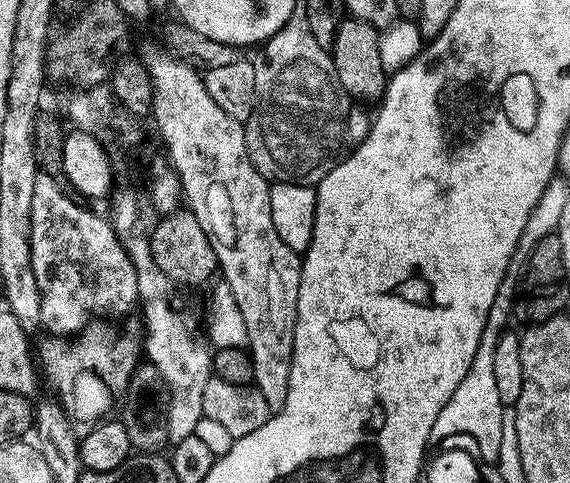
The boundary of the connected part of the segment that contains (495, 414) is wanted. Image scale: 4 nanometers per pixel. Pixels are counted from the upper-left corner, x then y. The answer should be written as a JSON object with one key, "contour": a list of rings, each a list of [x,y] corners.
{"contour":[[[506,276],[501,280],[500,290],[497,292],[495,302],[492,303],[491,310],[488,311],[487,322],[480,334],[479,348],[473,356],[468,373],[456,387],[448,402],[444,404],[438,418],[435,418],[435,423],[431,426],[431,434],[429,435],[429,443],[433,446],[455,436],[469,436],[475,442],[477,452],[483,460],[481,462],[487,466],[494,465],[499,456],[504,405],[496,389],[494,356],[498,338],[501,337],[503,329],[508,325],[506,324],[508,320],[511,320],[515,284],[516,279],[511,276]]]}

